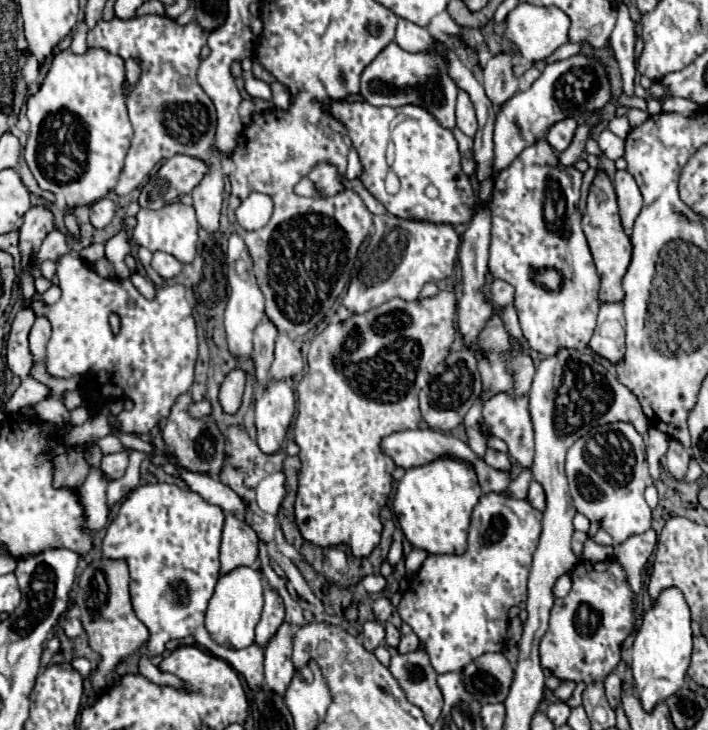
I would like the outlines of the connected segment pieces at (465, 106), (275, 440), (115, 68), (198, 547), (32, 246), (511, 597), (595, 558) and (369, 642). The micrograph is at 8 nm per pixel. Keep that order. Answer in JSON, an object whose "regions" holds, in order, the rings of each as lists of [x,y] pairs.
{"regions":[[[[458,92],[458,104],[456,104],[456,126],[468,134],[468,136],[474,136],[476,134],[476,112],[474,112],[474,106],[468,98],[466,92]]],[[[272,380],[254,404],[256,444],[264,454],[280,450],[296,412],[296,398],[284,380]]],[[[88,48],[86,54],[74,54],[62,50],[52,58],[52,64],[38,88],[26,102],[30,132],[24,146],[24,158],[42,190],[50,190],[62,196],[70,208],[90,206],[104,198],[118,182],[118,174],[124,166],[130,138],[134,136],[128,110],[126,110],[126,70],[124,60],[102,48]]],[[[144,484],[134,488],[128,498],[122,502],[118,516],[110,522],[106,536],[102,540],[102,552],[106,558],[124,558],[130,568],[130,600],[136,616],[150,630],[148,652],[150,656],[162,654],[168,640],[182,640],[186,636],[194,636],[198,644],[208,648],[214,656],[226,660],[238,674],[242,674],[250,686],[250,690],[258,690],[264,680],[264,650],[254,642],[246,650],[230,650],[218,646],[208,630],[204,628],[204,612],[210,596],[214,594],[214,586],[220,574],[220,536],[224,526],[222,508],[208,504],[200,494],[190,488],[176,484]]],[[[32,206],[24,214],[24,222],[20,226],[20,252],[22,252],[22,268],[30,268],[30,254],[36,254],[46,234],[54,230],[54,214],[46,206]]],[[[494,492],[494,494],[482,494],[476,508],[474,508],[474,514],[472,514],[472,526],[470,526],[470,540],[468,540],[468,550],[462,554],[462,556],[452,556],[452,554],[432,554],[424,560],[422,568],[418,570],[416,574],[416,580],[420,584],[420,588],[408,588],[398,604],[398,614],[402,616],[402,620],[406,624],[412,626],[412,630],[418,634],[418,638],[424,642],[426,646],[426,652],[430,656],[430,662],[434,666],[434,670],[438,674],[444,674],[444,672],[460,672],[464,670],[474,658],[486,654],[486,652],[502,652],[504,650],[504,644],[506,644],[506,628],[508,628],[508,610],[512,606],[518,606],[520,602],[526,600],[526,580],[528,580],[528,572],[530,572],[530,564],[532,564],[532,554],[538,546],[538,538],[540,538],[540,532],[542,532],[542,512],[534,510],[530,506],[528,500],[518,500],[518,498],[512,498],[512,496],[506,496],[502,492]]],[[[588,538],[584,542],[582,556],[584,556],[586,562],[602,562],[602,560],[608,560],[612,556],[612,546],[602,546],[602,544],[596,544],[594,540]]],[[[366,622],[364,630],[362,630],[362,646],[368,652],[374,652],[378,646],[384,644],[384,626],[380,622]]]]}

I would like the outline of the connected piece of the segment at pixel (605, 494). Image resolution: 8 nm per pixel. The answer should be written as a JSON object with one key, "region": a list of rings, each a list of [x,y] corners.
{"region":[[[628,422],[598,426],[574,442],[566,454],[566,476],[576,510],[590,522],[602,522],[616,544],[650,528],[652,514],[644,500],[644,488],[652,484],[646,448],[642,436]]]}

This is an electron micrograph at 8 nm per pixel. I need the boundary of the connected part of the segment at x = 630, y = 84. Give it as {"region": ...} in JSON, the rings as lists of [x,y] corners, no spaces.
{"region":[[[619,4],[617,7],[616,28],[610,36],[610,44],[616,52],[616,60],[620,64],[622,80],[624,80],[624,94],[634,96],[634,44],[636,44],[636,34],[634,34],[634,24],[628,16],[628,7],[625,4]]]}

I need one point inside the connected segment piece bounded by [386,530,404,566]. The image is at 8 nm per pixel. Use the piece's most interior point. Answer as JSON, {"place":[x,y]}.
{"place":[395,555]}

